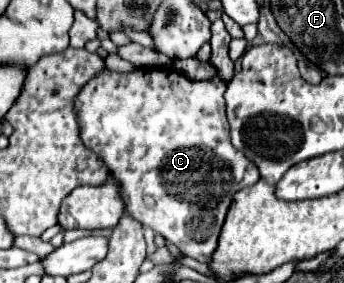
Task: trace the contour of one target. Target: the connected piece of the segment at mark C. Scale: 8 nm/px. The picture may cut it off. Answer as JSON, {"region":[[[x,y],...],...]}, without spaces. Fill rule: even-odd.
{"region":[[[102,69],[98,75],[94,75],[76,95],[74,99],[74,115],[80,127],[80,139],[86,143],[86,147],[90,151],[94,151],[108,167],[108,173],[116,179],[118,187],[120,187],[120,199],[124,201],[126,213],[132,215],[136,221],[140,221],[144,227],[154,229],[158,235],[162,235],[168,243],[176,245],[184,255],[194,257],[196,261],[208,263],[212,251],[218,245],[218,235],[226,217],[226,211],[232,203],[232,197],[236,191],[254,185],[260,179],[260,173],[256,171],[256,165],[246,157],[240,155],[240,151],[236,151],[236,147],[232,147],[230,139],[228,139],[228,119],[226,119],[226,107],[224,107],[224,91],[226,91],[226,81],[220,77],[214,79],[206,79],[206,81],[198,81],[198,79],[190,79],[186,75],[180,75],[172,69],[132,69],[128,73],[120,73],[120,71],[110,71],[110,69]]]}

